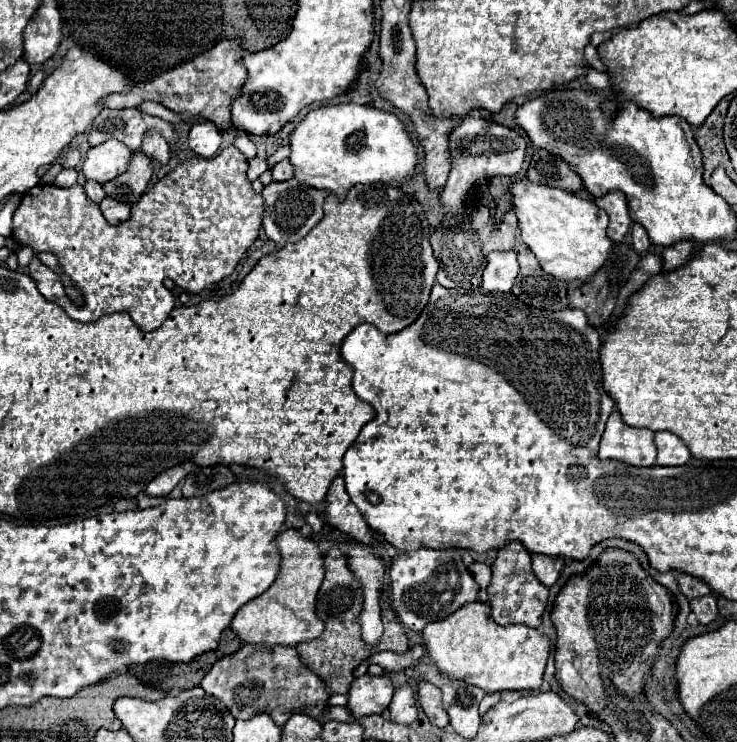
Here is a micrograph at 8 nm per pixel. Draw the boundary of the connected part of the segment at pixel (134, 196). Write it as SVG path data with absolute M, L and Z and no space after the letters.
M139 152L133 156L127 172L105 182L103 190L107 196L115 198L117 202L135 204L143 196L143 192L147 190L151 174L153 174L153 166L151 166L149 156Z

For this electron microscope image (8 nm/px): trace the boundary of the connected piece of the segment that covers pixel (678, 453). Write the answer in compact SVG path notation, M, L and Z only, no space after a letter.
M655 432L655 444L659 466L683 466L691 458L685 442L671 432Z

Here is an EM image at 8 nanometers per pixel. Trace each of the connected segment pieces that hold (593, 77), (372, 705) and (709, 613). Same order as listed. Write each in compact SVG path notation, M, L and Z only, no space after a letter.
M591 68L589 74L585 74L585 80L587 80L593 88L603 90L603 92L611 88L611 76L609 76L609 74L603 74L603 72L597 72L597 70L593 70L593 68Z
M363 674L353 680L351 690L347 692L349 696L347 708L351 710L355 720L359 720L365 714L381 714L389 706L393 690L395 688L389 676Z
M709 594L691 602L691 612L701 624L711 624L717 618L717 596Z

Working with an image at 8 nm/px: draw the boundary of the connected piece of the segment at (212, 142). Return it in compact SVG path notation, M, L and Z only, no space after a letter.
M213 122L193 124L189 130L189 148L203 158L211 158L221 146L221 132Z

